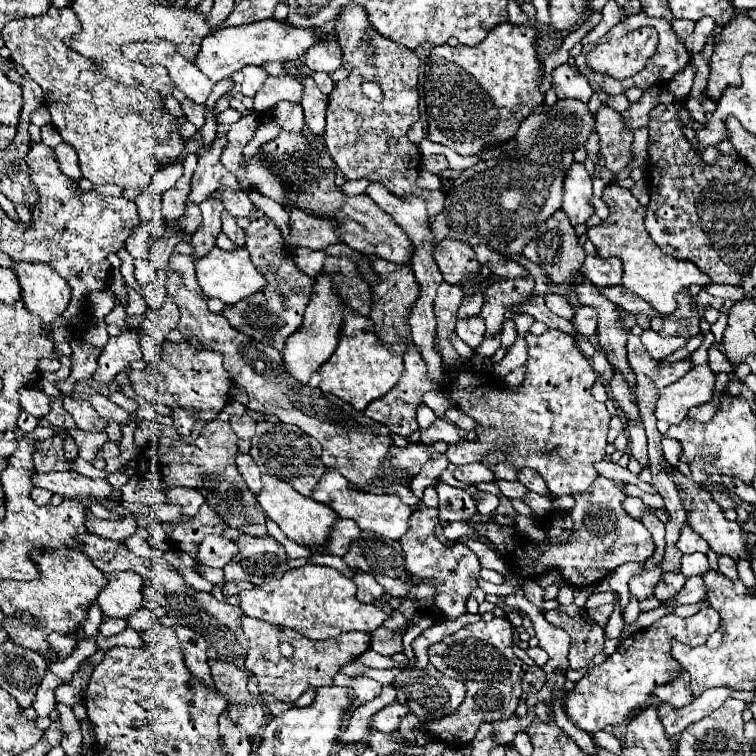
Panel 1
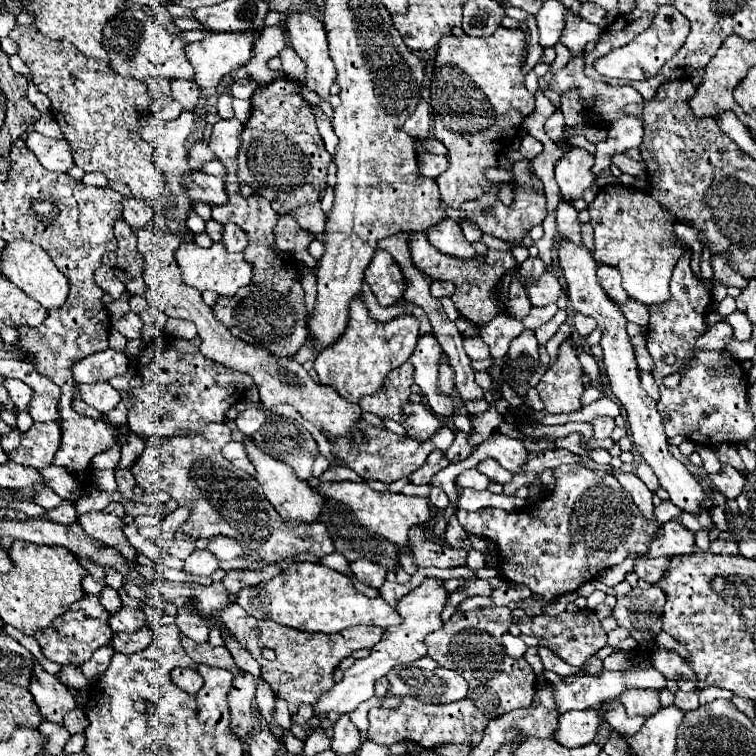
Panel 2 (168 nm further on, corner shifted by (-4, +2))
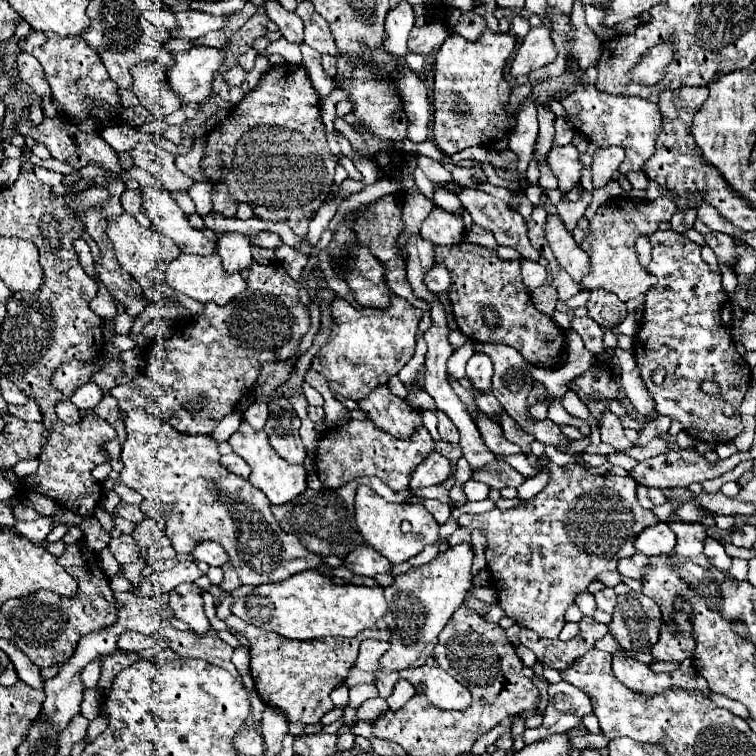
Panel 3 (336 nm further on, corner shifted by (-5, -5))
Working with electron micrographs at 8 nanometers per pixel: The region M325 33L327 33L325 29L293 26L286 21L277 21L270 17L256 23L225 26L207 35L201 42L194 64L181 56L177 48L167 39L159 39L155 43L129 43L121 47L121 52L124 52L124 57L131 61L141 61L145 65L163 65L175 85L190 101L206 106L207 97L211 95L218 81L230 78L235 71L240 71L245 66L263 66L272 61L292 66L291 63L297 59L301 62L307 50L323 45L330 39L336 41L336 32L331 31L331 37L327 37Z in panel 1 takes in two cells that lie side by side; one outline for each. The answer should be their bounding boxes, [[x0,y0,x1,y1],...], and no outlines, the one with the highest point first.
[[194,17,336,84],[121,39,215,106]]

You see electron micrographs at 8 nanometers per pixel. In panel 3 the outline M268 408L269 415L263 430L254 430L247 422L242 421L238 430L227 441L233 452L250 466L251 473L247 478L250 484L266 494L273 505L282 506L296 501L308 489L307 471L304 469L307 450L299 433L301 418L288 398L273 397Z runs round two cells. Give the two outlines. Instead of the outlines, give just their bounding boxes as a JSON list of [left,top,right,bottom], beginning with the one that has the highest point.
[[263,397,307,465],[227,421,307,506]]

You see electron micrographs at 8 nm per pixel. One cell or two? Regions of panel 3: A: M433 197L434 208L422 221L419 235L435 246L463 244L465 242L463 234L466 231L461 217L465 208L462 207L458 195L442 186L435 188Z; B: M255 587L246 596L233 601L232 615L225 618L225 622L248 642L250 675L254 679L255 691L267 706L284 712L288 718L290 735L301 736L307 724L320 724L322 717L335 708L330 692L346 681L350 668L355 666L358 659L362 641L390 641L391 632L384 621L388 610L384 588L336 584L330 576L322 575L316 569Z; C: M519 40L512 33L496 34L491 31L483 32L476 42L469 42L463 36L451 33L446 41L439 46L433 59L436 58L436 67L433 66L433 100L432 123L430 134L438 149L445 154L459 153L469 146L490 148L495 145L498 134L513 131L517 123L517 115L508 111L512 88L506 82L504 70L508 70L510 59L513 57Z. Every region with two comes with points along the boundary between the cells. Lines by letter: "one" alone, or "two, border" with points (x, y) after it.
A: two, border (435, 205), (448, 211), (460, 217)
B: two, border (232, 615), (262, 629), (299, 640), (324, 636), (351, 637), (363, 629), (387, 629)
C: one

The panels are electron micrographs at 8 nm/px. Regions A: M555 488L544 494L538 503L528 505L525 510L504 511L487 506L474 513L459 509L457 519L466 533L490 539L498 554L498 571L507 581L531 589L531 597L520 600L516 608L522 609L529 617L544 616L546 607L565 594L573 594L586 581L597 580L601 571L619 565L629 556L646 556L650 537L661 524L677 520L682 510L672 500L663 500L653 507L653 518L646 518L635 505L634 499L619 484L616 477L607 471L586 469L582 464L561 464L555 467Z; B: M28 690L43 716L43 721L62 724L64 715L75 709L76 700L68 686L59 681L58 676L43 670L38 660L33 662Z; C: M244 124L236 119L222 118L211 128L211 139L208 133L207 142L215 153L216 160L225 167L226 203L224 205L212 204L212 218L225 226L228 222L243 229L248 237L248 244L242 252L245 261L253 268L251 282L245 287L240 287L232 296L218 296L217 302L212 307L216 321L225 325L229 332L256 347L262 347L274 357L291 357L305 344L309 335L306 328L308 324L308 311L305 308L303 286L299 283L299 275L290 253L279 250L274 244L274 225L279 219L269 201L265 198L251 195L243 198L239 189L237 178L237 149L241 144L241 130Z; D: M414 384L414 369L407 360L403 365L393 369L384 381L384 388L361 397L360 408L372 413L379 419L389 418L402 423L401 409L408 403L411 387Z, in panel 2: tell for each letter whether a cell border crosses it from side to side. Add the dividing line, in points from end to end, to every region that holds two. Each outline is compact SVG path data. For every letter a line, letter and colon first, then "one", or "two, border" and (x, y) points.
A: one
B: one
C: one
D: one

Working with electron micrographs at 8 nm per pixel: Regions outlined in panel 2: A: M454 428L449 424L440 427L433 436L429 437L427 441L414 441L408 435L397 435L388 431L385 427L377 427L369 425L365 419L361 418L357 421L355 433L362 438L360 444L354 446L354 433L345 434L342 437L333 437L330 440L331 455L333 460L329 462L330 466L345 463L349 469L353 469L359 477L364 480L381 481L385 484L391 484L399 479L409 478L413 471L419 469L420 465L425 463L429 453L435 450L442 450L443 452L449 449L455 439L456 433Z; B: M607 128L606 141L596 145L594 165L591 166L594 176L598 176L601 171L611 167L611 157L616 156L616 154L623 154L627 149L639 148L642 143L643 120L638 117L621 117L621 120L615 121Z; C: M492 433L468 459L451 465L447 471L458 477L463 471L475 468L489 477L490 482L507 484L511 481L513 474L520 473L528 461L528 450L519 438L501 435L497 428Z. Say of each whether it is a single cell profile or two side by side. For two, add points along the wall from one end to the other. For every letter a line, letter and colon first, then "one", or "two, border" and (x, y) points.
A: one
B: one
C: two, border (475, 467), (480, 460), (491, 457), (512, 474)

